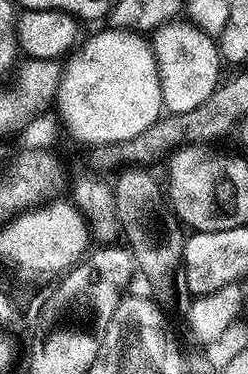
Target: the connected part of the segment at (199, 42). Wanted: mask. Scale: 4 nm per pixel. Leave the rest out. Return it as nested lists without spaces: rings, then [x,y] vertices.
[[[182,22],[166,23],[152,35],[152,46],[160,77],[162,105],[172,115],[188,113],[188,109],[196,109],[196,105],[208,101],[208,97],[212,97],[220,82],[218,70],[224,67],[215,36],[206,34],[194,26],[193,22]]]

